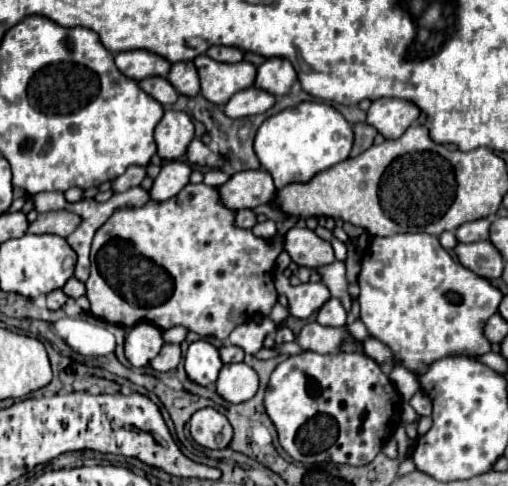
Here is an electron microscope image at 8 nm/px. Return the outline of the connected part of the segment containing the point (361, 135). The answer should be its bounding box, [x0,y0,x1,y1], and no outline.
[351,123,377,157]

